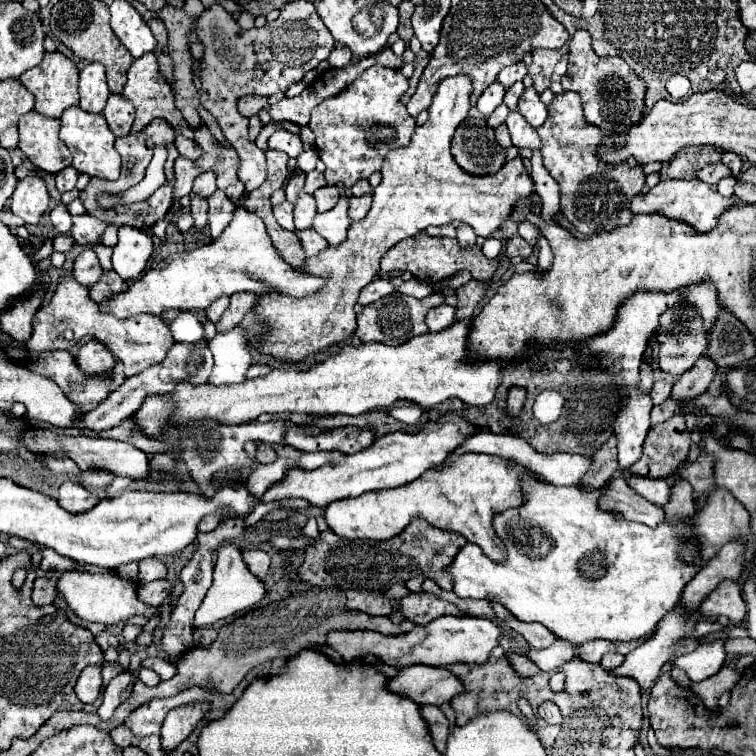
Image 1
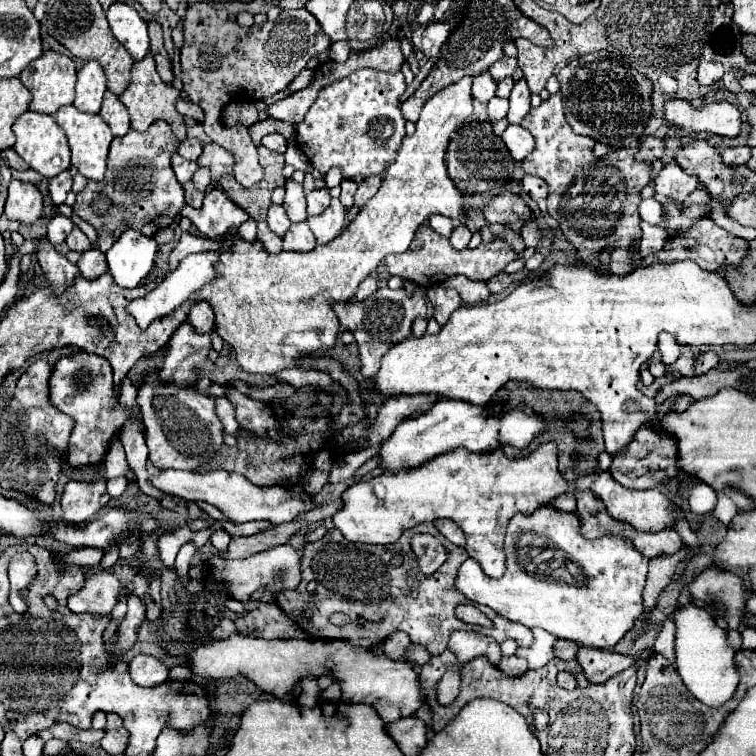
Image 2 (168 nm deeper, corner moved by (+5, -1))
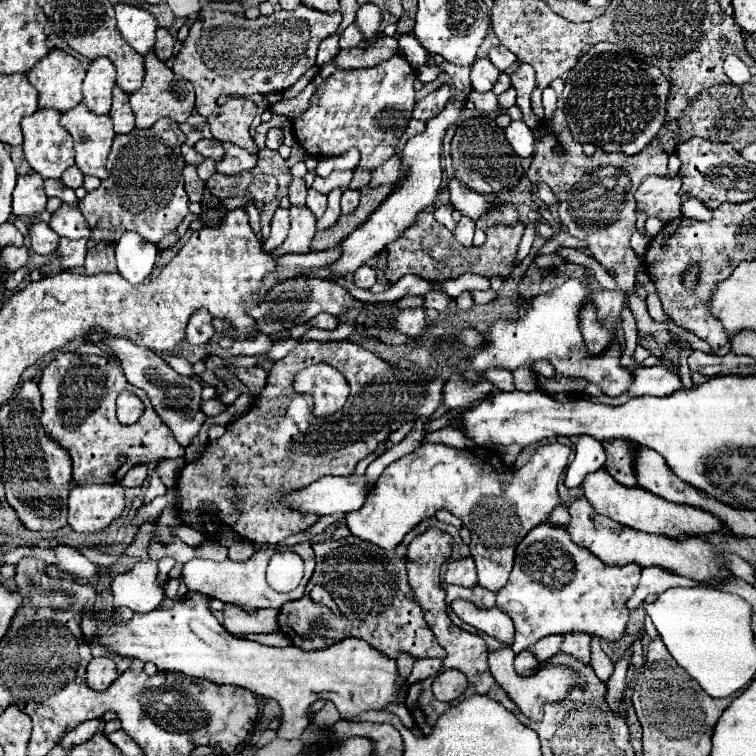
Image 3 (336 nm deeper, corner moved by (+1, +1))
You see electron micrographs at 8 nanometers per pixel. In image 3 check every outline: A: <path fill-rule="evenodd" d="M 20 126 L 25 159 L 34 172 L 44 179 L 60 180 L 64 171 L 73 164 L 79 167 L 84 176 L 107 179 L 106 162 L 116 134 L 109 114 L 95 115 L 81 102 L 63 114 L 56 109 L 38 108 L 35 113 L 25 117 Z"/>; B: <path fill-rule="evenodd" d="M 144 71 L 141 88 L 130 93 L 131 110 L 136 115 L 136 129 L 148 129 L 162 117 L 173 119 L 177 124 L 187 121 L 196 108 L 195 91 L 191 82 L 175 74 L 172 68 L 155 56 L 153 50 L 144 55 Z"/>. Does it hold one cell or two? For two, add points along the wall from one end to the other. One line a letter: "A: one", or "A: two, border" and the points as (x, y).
A: two, border (62, 114), (59, 117), (59, 123), (72, 138), (75, 163)
B: one

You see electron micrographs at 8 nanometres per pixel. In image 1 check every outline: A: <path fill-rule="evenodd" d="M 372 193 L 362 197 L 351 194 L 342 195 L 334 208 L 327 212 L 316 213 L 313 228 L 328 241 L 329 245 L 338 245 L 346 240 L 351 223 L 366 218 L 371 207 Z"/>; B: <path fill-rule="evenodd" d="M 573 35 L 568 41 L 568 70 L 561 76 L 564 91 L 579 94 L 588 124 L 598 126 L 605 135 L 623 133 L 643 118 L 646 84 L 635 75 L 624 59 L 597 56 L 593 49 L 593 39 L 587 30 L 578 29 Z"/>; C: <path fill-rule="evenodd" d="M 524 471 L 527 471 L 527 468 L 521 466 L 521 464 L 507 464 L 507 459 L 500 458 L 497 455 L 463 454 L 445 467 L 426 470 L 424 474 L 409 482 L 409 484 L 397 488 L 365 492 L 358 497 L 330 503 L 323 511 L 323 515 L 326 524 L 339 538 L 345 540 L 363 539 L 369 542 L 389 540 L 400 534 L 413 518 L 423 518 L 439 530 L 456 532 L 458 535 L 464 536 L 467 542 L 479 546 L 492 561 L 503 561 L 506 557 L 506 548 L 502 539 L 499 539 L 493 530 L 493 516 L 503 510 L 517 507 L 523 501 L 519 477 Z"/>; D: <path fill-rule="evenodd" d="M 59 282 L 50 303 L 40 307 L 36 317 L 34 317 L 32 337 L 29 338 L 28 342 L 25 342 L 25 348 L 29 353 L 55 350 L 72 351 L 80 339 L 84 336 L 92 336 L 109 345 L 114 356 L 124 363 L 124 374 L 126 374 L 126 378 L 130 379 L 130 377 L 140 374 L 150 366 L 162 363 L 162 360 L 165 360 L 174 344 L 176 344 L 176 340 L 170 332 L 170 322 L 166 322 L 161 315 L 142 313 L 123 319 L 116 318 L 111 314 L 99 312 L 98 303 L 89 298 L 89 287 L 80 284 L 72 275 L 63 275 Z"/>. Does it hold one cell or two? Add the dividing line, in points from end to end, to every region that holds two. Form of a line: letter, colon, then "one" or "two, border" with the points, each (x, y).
A: two, border (348, 195), (346, 214), (350, 223)
B: one
C: one
D: one

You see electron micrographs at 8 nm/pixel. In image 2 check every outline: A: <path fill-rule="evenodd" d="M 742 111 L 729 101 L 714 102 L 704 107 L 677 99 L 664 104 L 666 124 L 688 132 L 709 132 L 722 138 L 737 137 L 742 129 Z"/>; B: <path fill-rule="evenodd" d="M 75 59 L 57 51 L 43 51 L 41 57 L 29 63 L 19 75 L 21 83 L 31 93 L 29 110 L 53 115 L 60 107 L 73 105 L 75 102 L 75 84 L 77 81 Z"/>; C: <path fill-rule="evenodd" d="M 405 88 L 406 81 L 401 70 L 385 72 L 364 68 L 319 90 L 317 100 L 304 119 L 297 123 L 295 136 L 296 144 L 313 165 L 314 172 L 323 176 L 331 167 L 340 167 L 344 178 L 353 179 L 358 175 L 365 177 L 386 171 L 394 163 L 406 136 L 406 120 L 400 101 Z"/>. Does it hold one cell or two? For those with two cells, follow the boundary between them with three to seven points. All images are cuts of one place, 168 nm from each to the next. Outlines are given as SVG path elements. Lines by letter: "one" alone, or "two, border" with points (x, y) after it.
A: one
B: one
C: one

